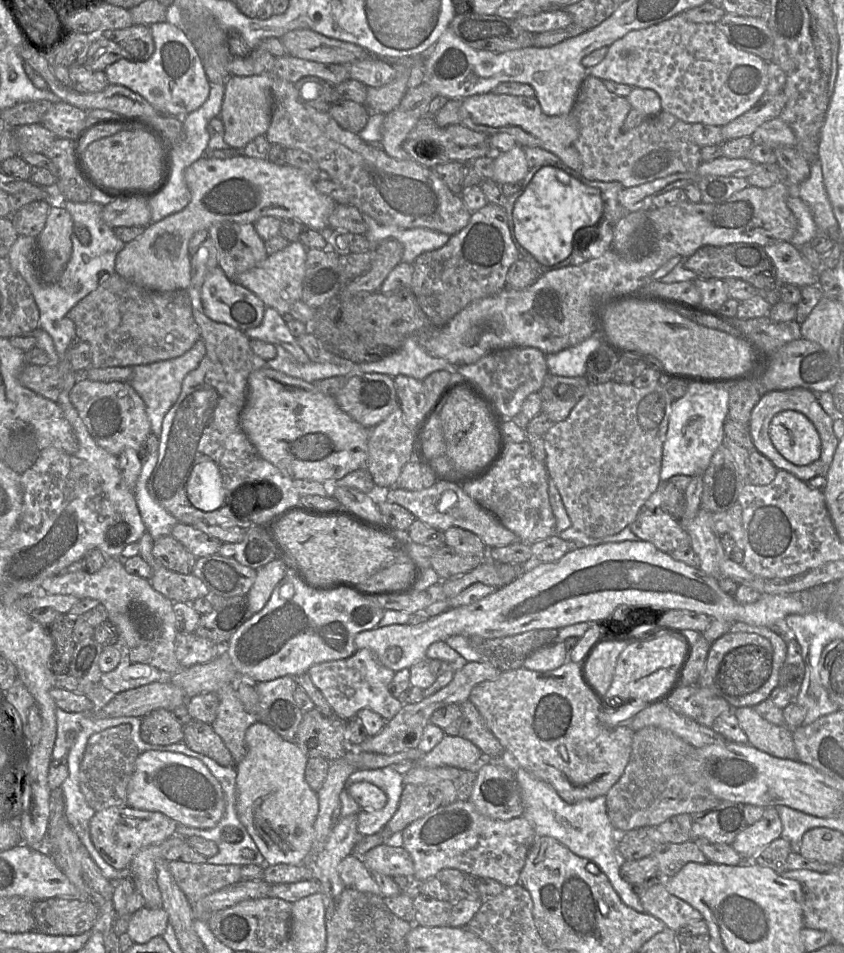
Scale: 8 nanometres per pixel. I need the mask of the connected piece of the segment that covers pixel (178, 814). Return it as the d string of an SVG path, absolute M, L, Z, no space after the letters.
M145 751L137 757L127 788L127 806L161 812L178 824L198 829L214 828L225 812L221 785L207 766L197 758L167 751Z

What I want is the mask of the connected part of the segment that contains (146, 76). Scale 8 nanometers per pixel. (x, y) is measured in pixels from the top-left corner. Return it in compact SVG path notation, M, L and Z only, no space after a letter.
M158 22L149 25L155 49L146 61L119 59L105 70L110 84L122 85L144 97L160 114L183 118L208 98L210 82L201 59L180 25Z

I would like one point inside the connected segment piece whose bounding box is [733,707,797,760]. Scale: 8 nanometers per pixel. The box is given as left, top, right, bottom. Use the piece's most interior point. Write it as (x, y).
(776, 740)

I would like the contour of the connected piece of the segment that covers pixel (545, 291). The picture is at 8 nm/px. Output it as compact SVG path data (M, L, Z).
M776 183L768 188L759 188L755 186L748 186L745 189L734 193L728 199L716 203L692 203L690 201L680 202L677 204L666 205L662 208L653 207L648 211L648 222L650 224L651 241L650 241L650 251L638 258L625 257L613 249L607 250L604 254L597 258L590 259L589 261L579 265L579 266L567 266L557 270L552 270L547 273L540 275L538 280L531 286L522 289L515 290L510 288L504 288L499 293L476 300L469 304L467 307L462 309L458 314L456 314L446 325L442 327L431 326L429 329L423 330L423 332L418 332L413 335L418 335L418 343L420 346L432 357L443 358L447 360L453 366L460 366L466 364L472 364L477 362L483 356L499 349L510 348L510 347L534 347L541 350L544 354L557 353L566 348L575 346L582 341L590 338L593 335L593 323L592 323L592 307L593 305L603 299L615 297L620 294L637 292L644 285L652 281L652 275L656 272L662 265L668 262L671 258L675 256L681 256L682 258L688 258L693 255L699 248L706 245L712 246L724 246L733 243L756 243L761 246L766 246L769 244L774 244L777 242L790 242L794 236L798 221L793 212L787 206L788 189L782 183Z

